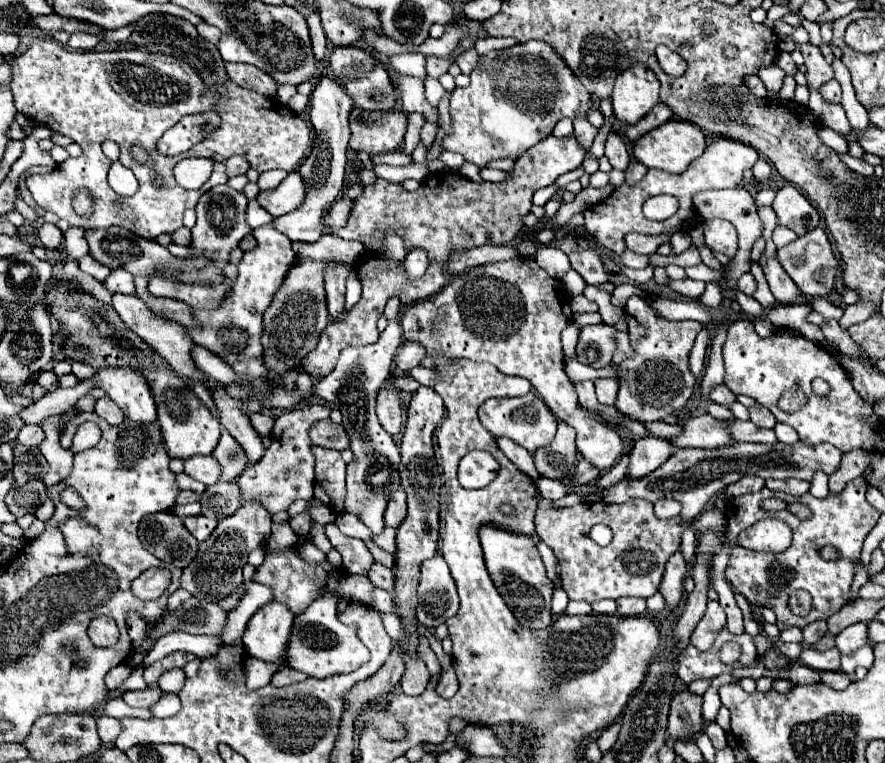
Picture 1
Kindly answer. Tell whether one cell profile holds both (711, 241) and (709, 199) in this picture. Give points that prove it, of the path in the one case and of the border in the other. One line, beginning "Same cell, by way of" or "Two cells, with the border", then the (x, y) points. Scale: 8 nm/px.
Two cells, with the border (703, 222), (711, 217), (723, 218), (732, 222), (738, 233), (739, 248), (734, 259), (730, 259)

